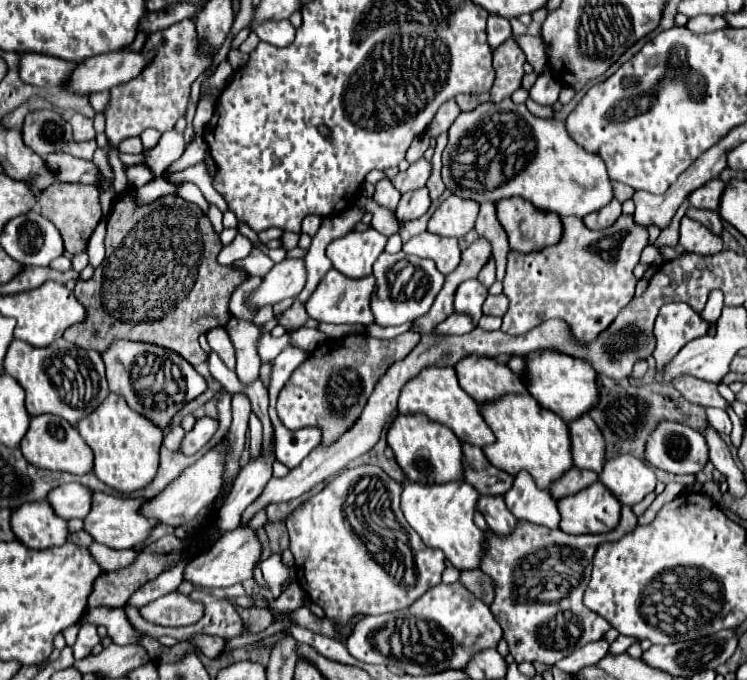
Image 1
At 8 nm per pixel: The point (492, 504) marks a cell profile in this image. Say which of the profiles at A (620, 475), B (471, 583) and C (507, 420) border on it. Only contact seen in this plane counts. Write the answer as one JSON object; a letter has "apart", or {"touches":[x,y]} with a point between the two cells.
{"A":"apart","B":"apart","C":"apart"}

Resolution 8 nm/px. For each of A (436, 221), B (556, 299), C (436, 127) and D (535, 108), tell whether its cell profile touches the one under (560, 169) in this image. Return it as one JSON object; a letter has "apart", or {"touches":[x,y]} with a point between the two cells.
{"A":{"touches":[464,197]},"B":{"touches":[572,216]},"C":{"touches":[453,122]},"D":{"touches":[535,115]}}

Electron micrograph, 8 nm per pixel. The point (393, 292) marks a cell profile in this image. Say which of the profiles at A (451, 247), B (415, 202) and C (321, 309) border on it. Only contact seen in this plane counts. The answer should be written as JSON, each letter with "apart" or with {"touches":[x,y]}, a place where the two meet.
{"A":{"touches":[426,258]},"B":"apart","C":{"touches":[370,297]}}

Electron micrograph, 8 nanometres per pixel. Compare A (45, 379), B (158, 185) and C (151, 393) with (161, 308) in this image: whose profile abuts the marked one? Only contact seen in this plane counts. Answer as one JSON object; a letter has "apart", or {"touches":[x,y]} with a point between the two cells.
{"A":{"touches":[80,346]},"B":{"touches":[154,199]},"C":{"touches":[154,344]}}

